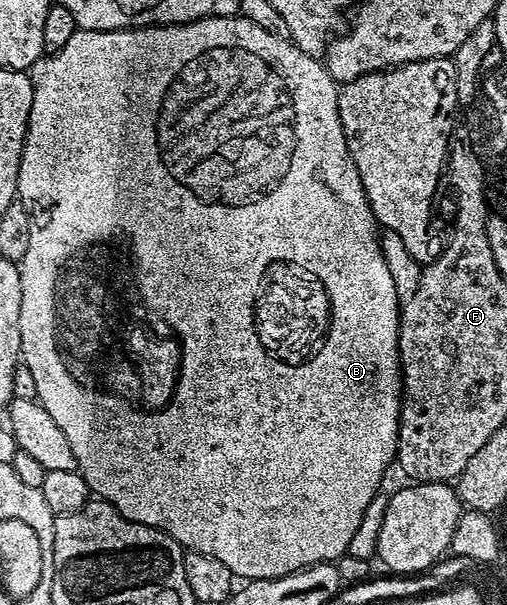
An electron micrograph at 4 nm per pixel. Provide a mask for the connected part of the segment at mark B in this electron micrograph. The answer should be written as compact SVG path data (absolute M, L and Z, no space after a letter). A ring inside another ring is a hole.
M242 16L229 18L202 18L196 22L182 22L180 26L140 26L130 30L81 30L76 28L73 36L69 36L65 48L44 53L43 57L31 65L29 71L33 84L33 104L29 108L29 124L27 125L27 139L21 152L21 168L17 172L17 201L29 212L29 249L25 254L39 254L39 256L24 256L23 260L39 262L39 270L47 284L56 287L56 281L61 275L69 281L75 282L75 298L71 298L71 306L67 310L59 310L59 314L99 314L95 318L95 350L91 350L91 338L83 338L79 342L79 362L83 366L95 366L95 370L83 370L87 374L87 382L91 382L91 390L95 394L87 394L87 390L79 390L71 375L71 367L63 351L60 350L57 337L45 328L43 332L37 332L37 346L31 348L29 356L21 356L22 365L29 368L33 380L37 383L35 398L53 416L53 421L60 426L61 432L69 439L69 448L73 448L75 465L80 474L89 484L92 495L96 499L111 503L117 508L121 516L133 520L137 524L155 526L158 530L164 530L177 540L184 551L196 550L205 556L213 556L213 560L221 560L225 568L231 570L232 575L239 580L253 578L280 578L289 572L297 572L306 566L312 566L318 562L335 562L343 557L350 548L350 540L357 532L361 524L365 510L375 494L380 493L383 482L383 473L387 465L396 461L395 449L399 443L399 409L403 403L403 369L399 367L399 311L401 303L397 296L397 288L393 288L393 276L389 273L389 264L385 264L385 256L379 247L380 227L375 221L375 214L371 210L369 200L363 191L361 176L357 172L357 164L353 164L353 156L349 156L349 148L345 140L345 132L341 128L341 116L337 108L339 99L339 86L327 71L326 65L316 55L301 52L290 38L273 36L265 32L265 28L257 28L249 20ZM131 242L131 250L123 246ZM307 254L307 262L311 262L311 270L319 270L323 278L327 278L327 286L331 286L331 298L335 298L335 330L331 330L331 342L327 342L327 350L315 358L315 362L308 366L299 366L299 370L291 370L291 366L278 366L271 358L259 350L257 338L261 334L251 330L251 294L255 294L255 282L259 282L259 273L263 265L271 262L271 258L303 258ZM155 310L159 314L167 314L171 322L183 334L183 342L187 346L187 362L183 365L183 383L179 385L179 398L175 398L175 406L167 410L167 414L159 414L155 418Z

